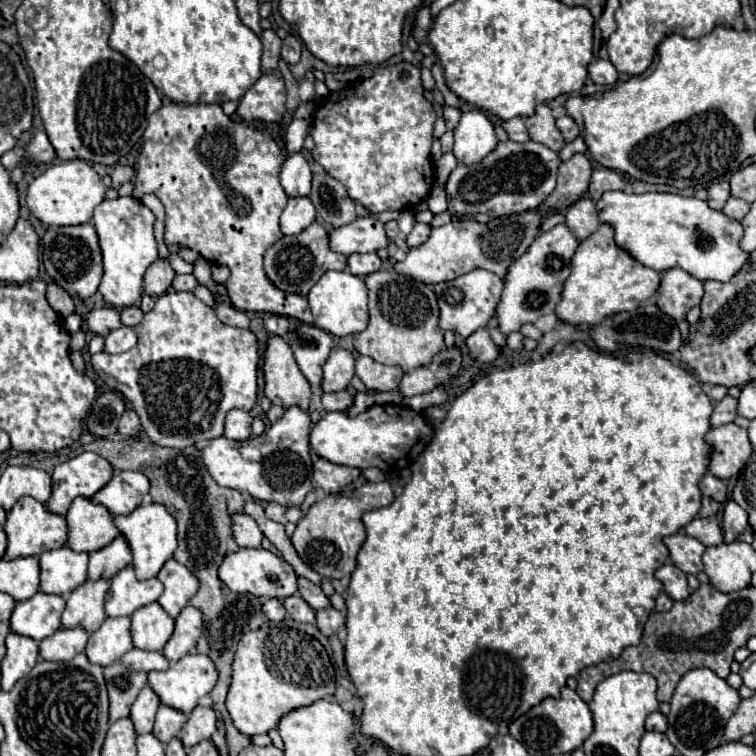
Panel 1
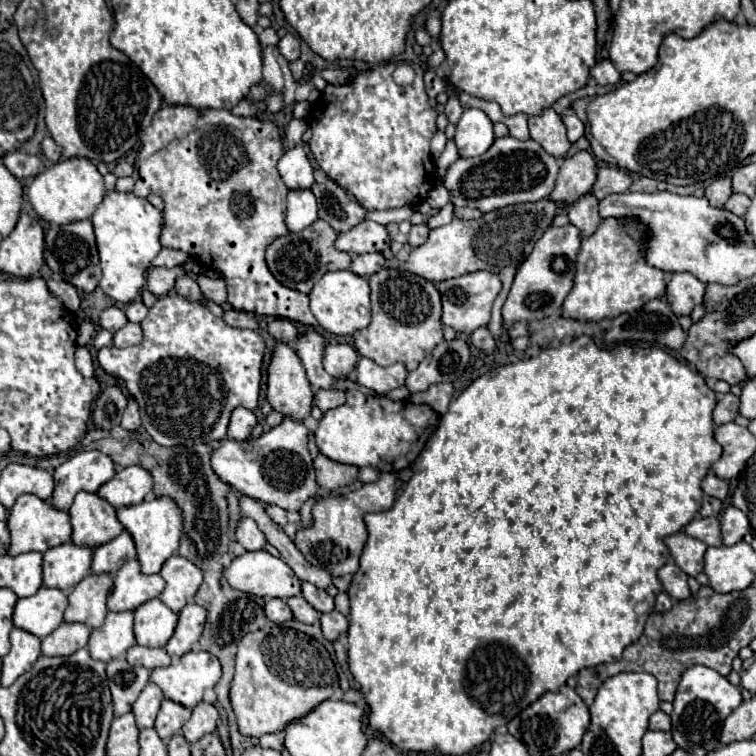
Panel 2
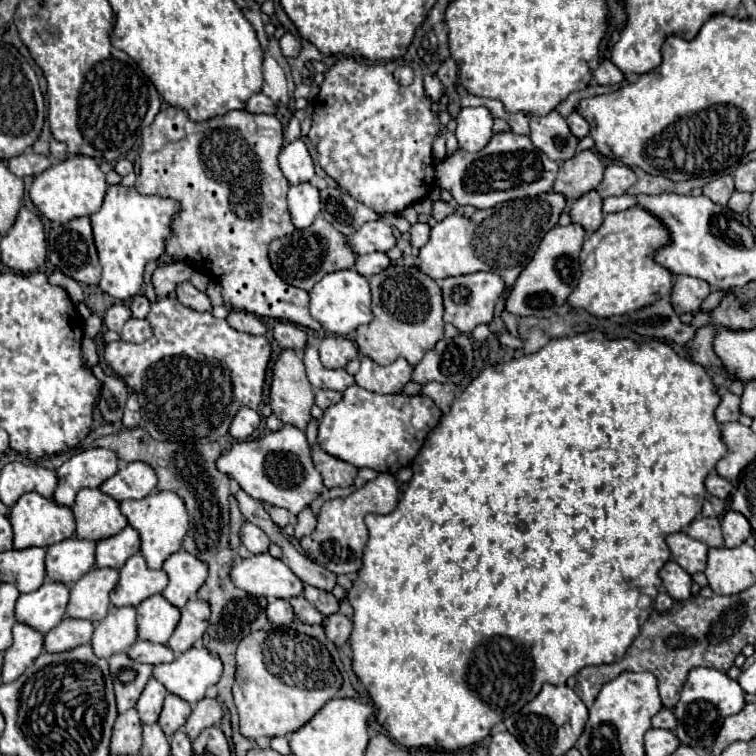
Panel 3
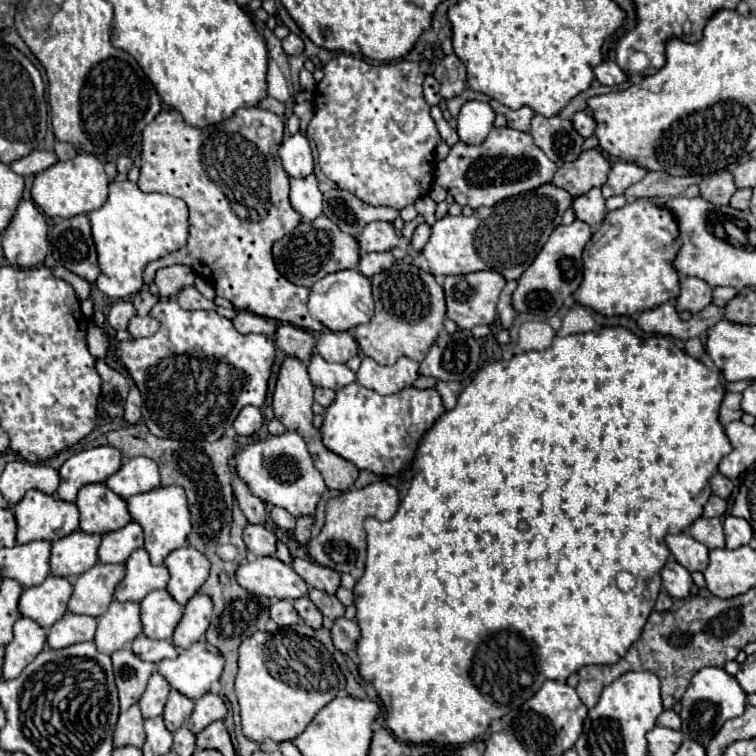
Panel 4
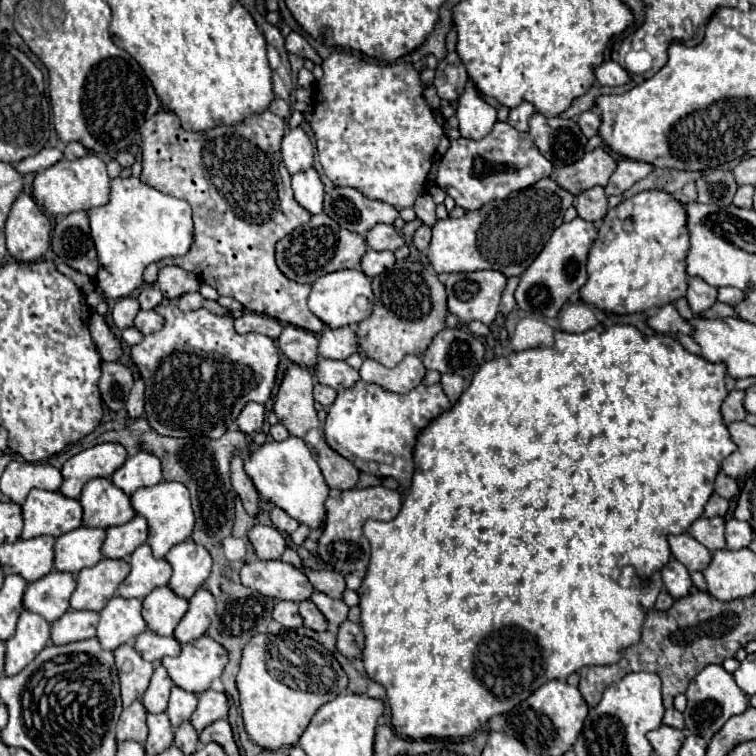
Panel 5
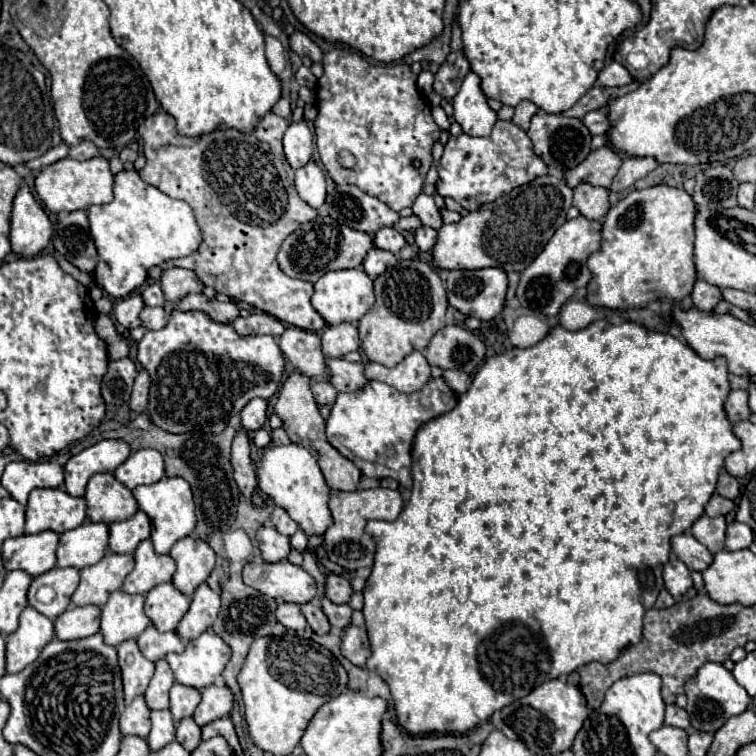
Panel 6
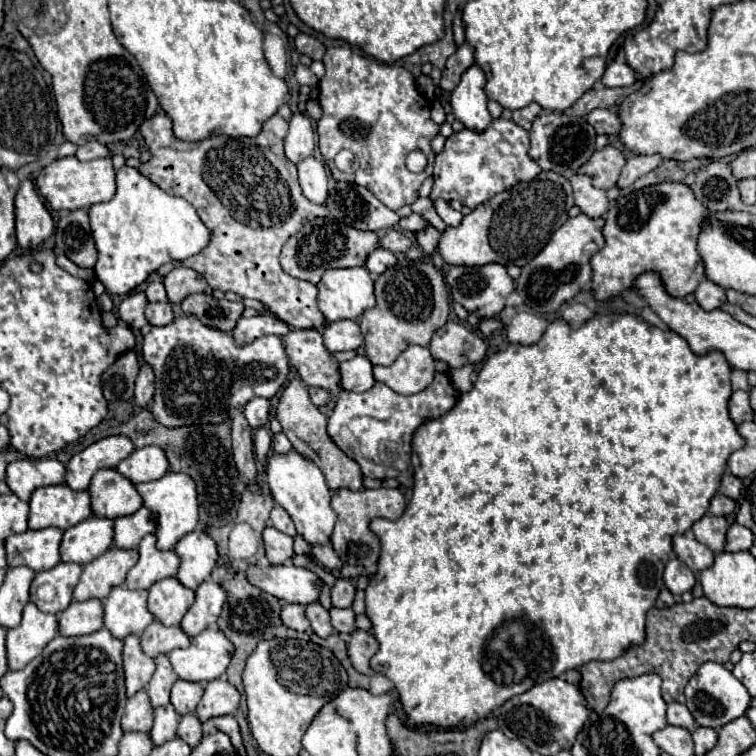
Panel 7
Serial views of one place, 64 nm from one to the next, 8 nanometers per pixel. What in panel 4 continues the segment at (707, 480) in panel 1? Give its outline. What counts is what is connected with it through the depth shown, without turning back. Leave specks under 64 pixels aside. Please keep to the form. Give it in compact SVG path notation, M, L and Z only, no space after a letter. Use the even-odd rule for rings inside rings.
M714 474L714 476L710 478L710 488L712 488L712 494L716 494L716 496L720 496L720 498L730 498L730 494L732 494L732 490L734 490L734 484L732 484L726 476Z

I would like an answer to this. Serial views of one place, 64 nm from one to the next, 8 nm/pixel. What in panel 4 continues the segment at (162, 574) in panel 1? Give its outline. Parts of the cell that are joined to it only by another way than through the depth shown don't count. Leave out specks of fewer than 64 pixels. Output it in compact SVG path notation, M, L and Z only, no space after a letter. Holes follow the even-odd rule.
M188 546L170 552L164 566L170 572L166 590L182 606L200 590L210 572L210 560Z

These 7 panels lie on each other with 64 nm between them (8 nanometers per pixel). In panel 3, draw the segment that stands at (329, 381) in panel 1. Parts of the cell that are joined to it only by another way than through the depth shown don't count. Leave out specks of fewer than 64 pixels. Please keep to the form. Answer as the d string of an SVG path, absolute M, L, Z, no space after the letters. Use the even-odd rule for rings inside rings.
M328 336L320 342L320 360L326 368L346 368L346 364L356 358L356 344L344 336Z

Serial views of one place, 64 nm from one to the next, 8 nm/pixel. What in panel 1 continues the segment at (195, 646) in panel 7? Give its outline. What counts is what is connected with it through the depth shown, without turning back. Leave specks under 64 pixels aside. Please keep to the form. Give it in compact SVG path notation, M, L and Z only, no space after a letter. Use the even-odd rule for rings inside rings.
M200 654L182 656L176 664L170 664L170 668L164 672L148 672L148 686L156 692L160 704L170 706L184 714L190 714L198 706L198 700L206 696L214 688L214 684L216 684L216 668L212 660L208 660L208 656Z

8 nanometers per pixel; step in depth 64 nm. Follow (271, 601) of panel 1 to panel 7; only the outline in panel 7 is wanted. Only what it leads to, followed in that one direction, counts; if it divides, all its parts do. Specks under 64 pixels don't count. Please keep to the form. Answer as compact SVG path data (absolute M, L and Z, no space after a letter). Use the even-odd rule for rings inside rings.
M284 604L282 610L280 610L280 618L288 628L298 630L298 632L304 632L304 630L310 628L308 618L304 616L304 606L302 604Z

